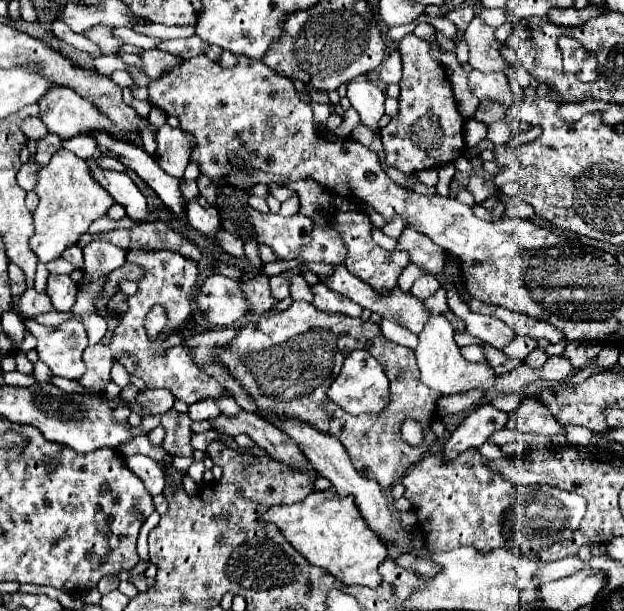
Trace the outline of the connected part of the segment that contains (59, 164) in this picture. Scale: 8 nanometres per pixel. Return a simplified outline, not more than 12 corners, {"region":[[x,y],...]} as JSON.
{"region":[[59,149],[41,169],[29,245],[61,257],[115,201]]}

